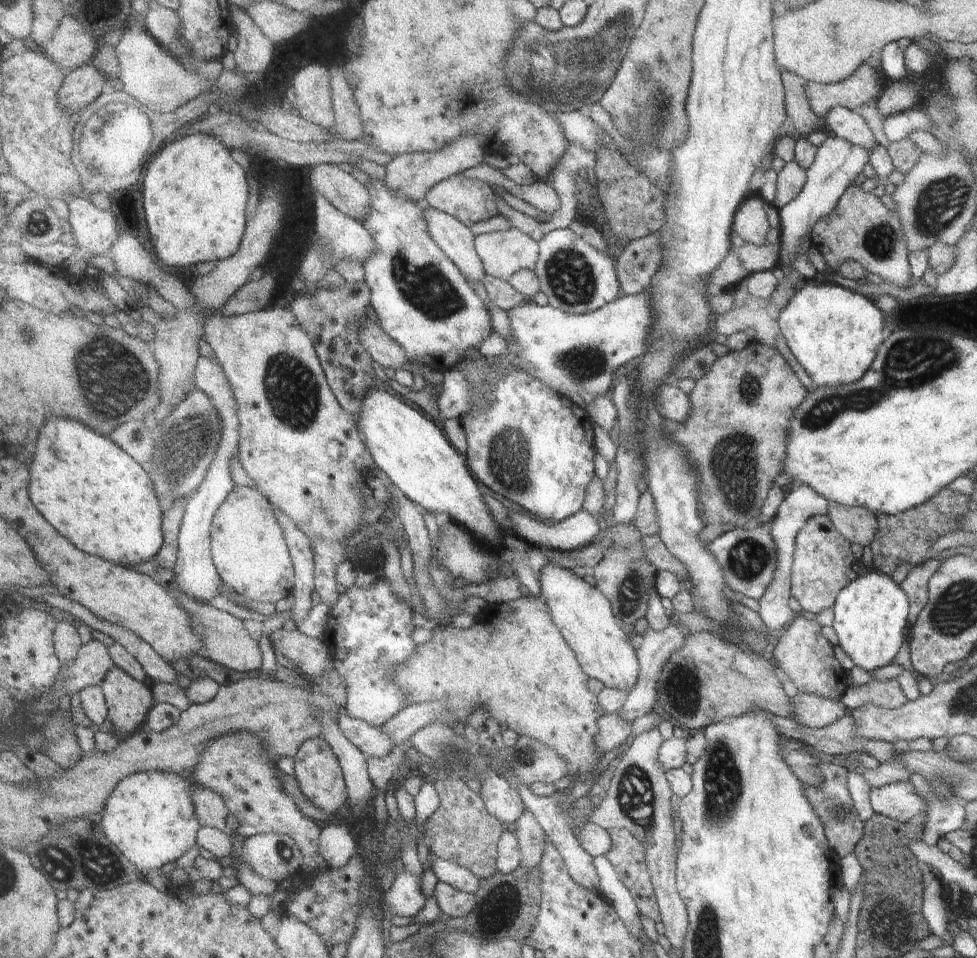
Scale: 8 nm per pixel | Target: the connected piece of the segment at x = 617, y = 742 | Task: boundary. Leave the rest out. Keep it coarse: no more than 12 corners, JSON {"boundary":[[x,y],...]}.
{"boundary":[[620,713],[599,718],[595,742],[600,757],[629,743],[633,723]]}

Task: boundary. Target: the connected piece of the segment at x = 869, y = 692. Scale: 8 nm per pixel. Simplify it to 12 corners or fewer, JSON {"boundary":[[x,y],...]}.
{"boundary":[[892,679],[867,684],[845,692],[845,707],[873,704],[899,708],[905,696]]}

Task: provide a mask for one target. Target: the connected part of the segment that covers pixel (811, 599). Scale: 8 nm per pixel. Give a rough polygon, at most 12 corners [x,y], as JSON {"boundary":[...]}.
{"boundary":[[821,514],[795,534],[790,596],[814,615],[869,571]]}

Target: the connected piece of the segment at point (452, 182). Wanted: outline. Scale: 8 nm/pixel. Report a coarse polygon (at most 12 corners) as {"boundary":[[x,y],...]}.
{"boundary":[[462,173],[435,184],[426,204],[469,228],[499,215],[490,185]]}

